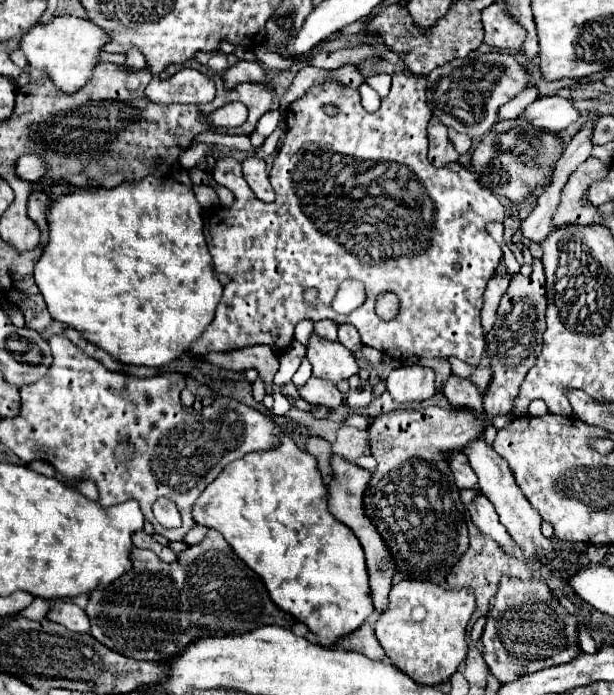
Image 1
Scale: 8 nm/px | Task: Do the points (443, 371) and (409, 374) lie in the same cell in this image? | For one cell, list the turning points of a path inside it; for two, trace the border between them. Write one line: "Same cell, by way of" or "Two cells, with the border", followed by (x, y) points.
Two cells, with the border (404, 363), (407, 365), (419, 364), (423, 367), (433, 369), (433, 371), (435, 371), (436, 373), (436, 386), (439, 390)

